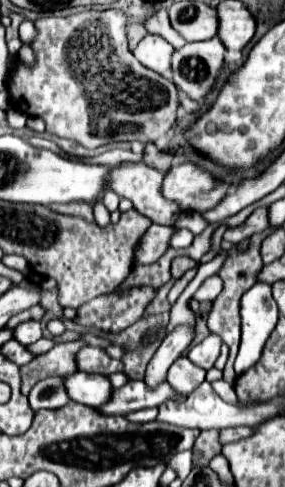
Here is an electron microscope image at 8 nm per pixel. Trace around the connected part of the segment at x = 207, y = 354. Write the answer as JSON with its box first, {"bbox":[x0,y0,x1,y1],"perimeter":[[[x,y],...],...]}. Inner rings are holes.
{"bbox":[187,335,223,369],"perimeter":[[[209,335],[209,337],[207,337],[205,341],[201,341],[199,345],[189,347],[187,357],[189,357],[195,365],[199,365],[199,367],[203,367],[203,369],[211,369],[211,367],[215,365],[217,357],[219,357],[221,343],[223,343],[221,337],[217,337],[217,335]]]}

